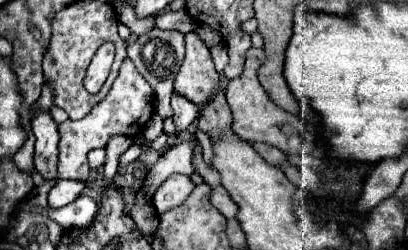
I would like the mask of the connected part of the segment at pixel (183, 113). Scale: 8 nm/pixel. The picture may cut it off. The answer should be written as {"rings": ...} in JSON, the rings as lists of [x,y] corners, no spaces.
{"rings":[[[177,92],[171,94],[171,106],[173,106],[173,112],[175,112],[173,122],[175,122],[175,126],[177,126],[177,132],[187,130],[189,124],[195,122],[197,116],[199,116],[199,106],[193,104],[193,102],[189,102],[187,98],[183,98],[183,96],[177,94]]]}

